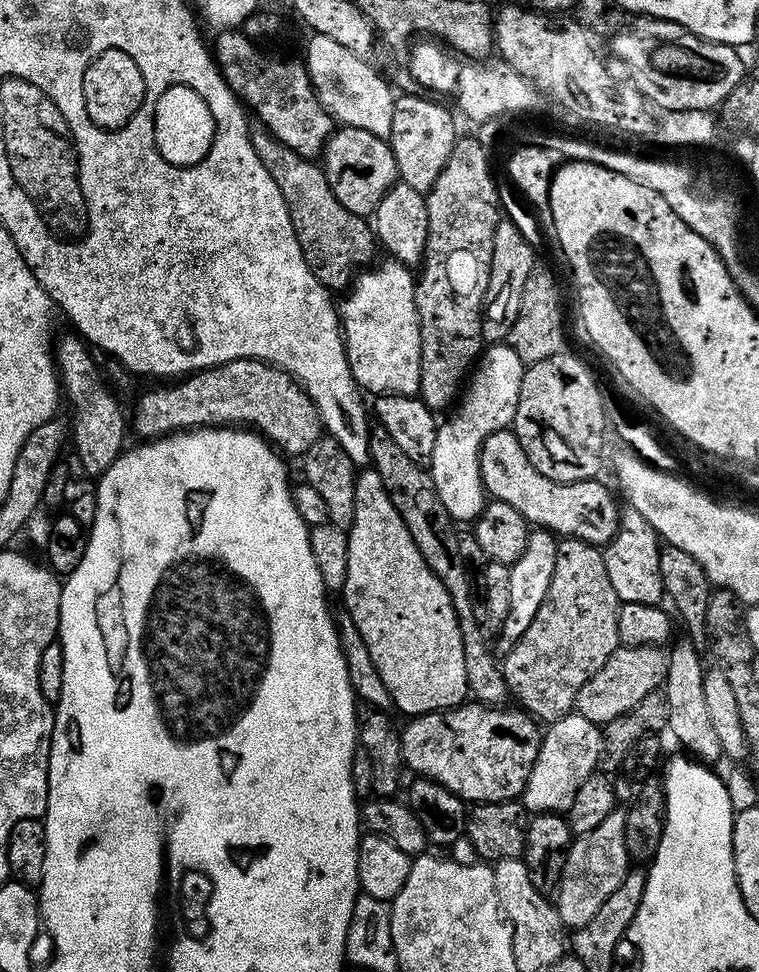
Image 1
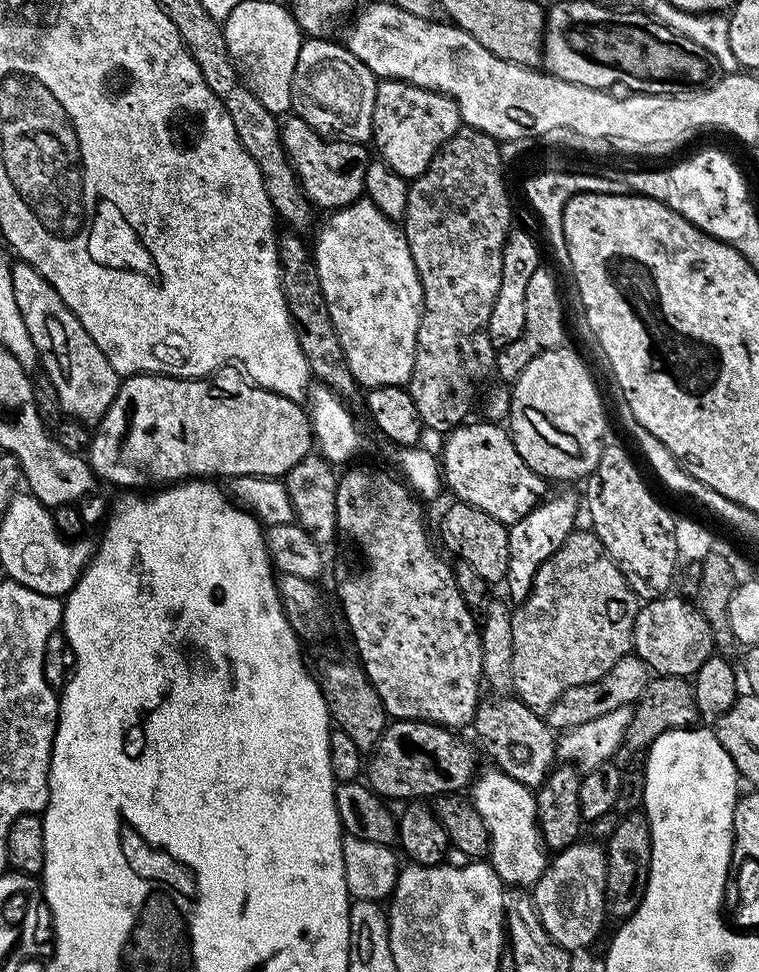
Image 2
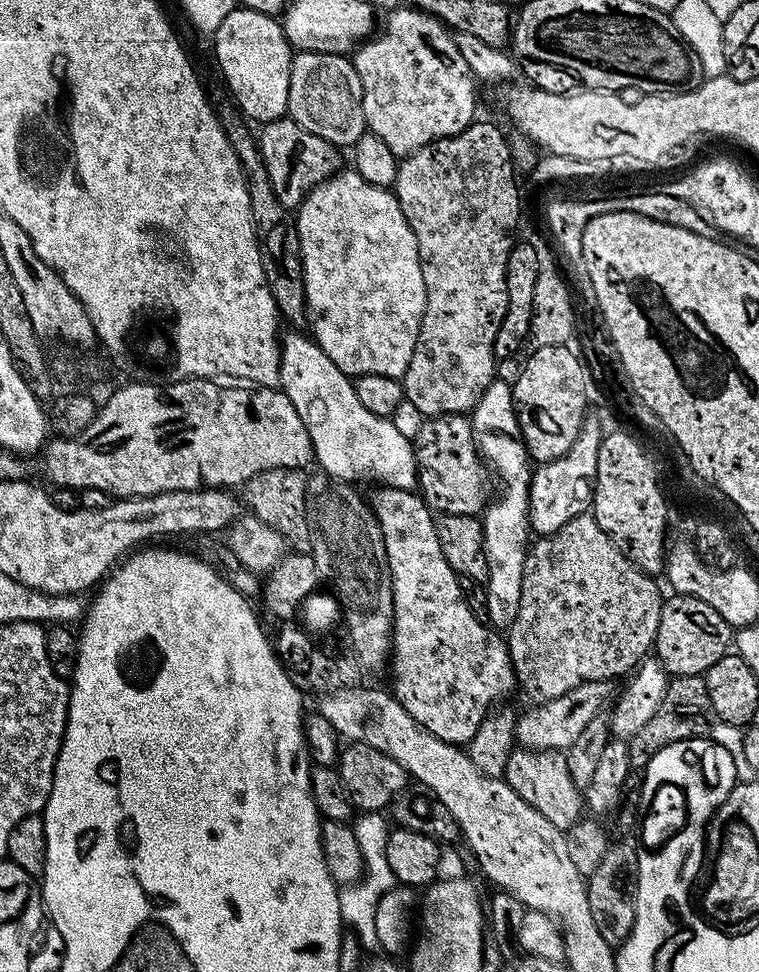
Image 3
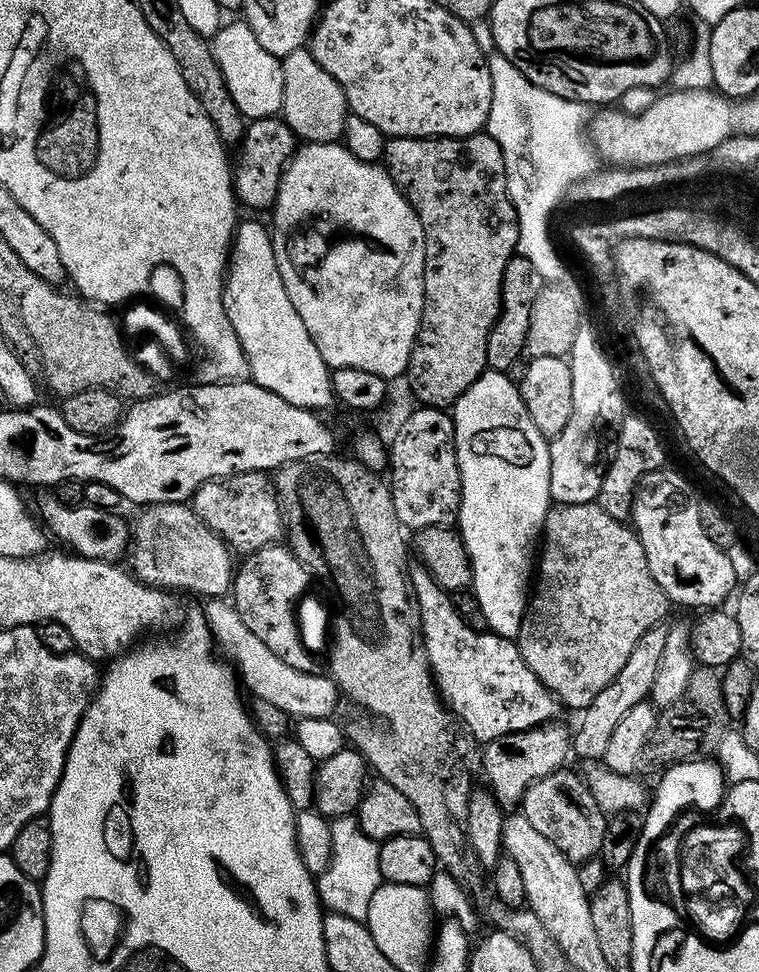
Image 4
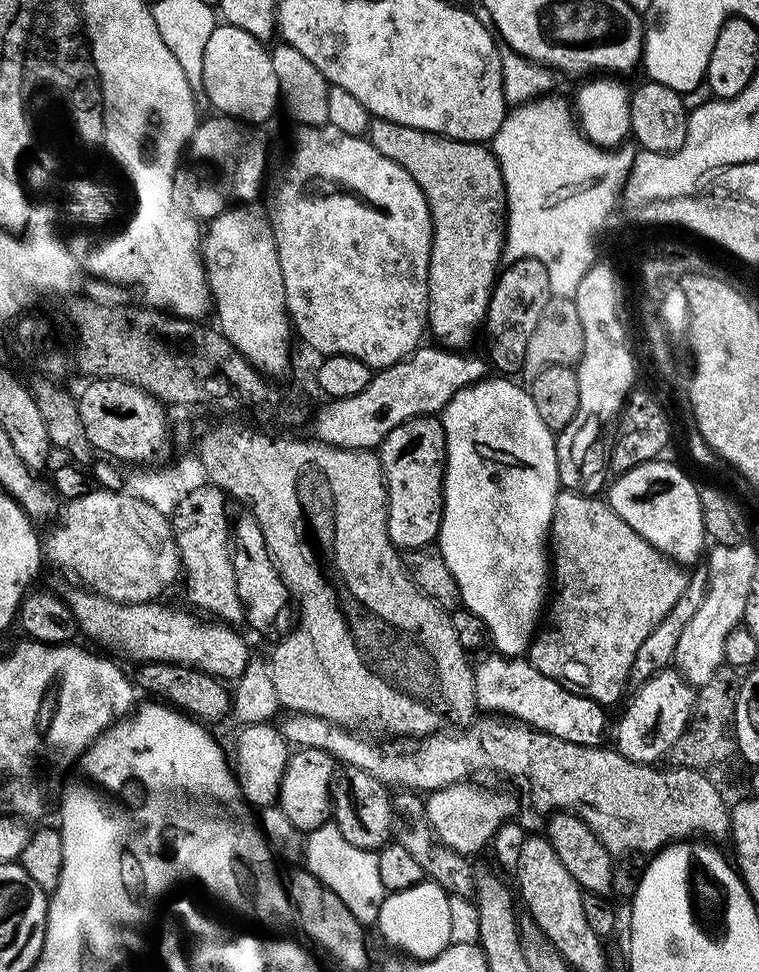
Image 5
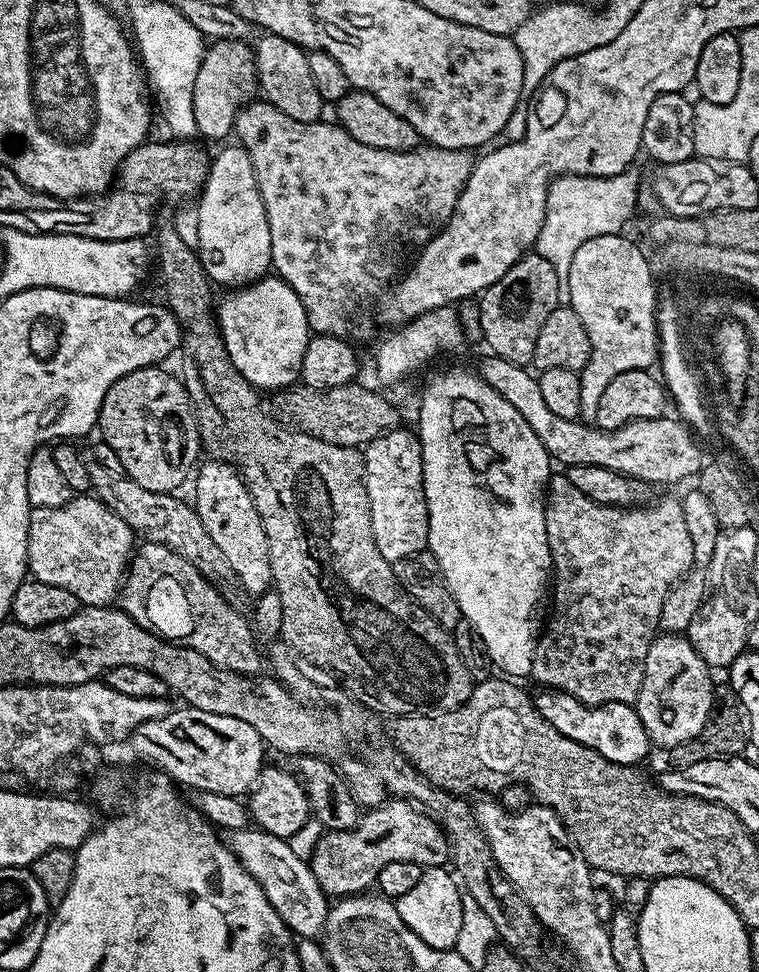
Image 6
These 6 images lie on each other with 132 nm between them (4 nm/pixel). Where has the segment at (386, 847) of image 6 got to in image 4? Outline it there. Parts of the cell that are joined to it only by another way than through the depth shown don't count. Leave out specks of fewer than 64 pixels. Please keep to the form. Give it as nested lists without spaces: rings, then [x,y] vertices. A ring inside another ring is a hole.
[[[560,723],[539,724],[536,728],[489,740],[483,745],[484,776],[492,783],[490,792],[497,804],[519,805],[524,799],[525,790],[535,780],[565,767],[564,759],[570,756],[570,728]]]

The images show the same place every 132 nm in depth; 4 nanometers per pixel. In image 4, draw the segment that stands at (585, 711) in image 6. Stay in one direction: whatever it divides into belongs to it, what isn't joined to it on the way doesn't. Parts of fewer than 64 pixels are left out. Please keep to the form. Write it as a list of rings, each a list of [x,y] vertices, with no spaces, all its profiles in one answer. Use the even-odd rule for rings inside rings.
[[[424,567],[414,568],[410,572],[410,587],[416,609],[420,612],[420,635],[424,637],[426,658],[432,667],[436,690],[449,710],[467,726],[472,737],[478,742],[487,742],[555,721],[559,717],[556,715],[562,712],[562,705],[554,693],[546,690],[546,686],[542,686],[542,682],[534,678],[534,670],[526,666],[515,639],[498,636],[491,630],[479,632],[478,629],[471,628],[460,617],[459,610],[452,605],[453,597],[450,593],[438,586],[438,582],[434,582],[434,578]]]

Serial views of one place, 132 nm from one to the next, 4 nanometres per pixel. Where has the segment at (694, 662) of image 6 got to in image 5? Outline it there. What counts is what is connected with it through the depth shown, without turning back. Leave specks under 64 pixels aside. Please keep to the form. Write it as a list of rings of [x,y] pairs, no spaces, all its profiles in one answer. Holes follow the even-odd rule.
[[[665,670],[654,674],[645,684],[631,693],[632,701],[623,705],[620,721],[615,721],[615,751],[623,754],[630,762],[655,765],[671,753],[674,742],[682,738],[692,718],[692,707],[696,701],[697,689],[693,688],[679,672]]]

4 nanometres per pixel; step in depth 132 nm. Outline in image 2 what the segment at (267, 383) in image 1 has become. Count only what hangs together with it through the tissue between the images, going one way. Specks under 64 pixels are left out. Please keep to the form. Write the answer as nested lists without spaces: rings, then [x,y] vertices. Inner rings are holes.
[[[224,365],[217,369],[211,376],[196,377],[190,380],[182,380],[179,376],[153,376],[151,374],[141,374],[139,376],[129,376],[121,383],[118,394],[106,410],[106,414],[95,425],[91,433],[90,445],[90,467],[97,477],[109,480],[112,484],[121,484],[124,490],[140,490],[143,484],[156,484],[164,486],[169,482],[183,482],[193,478],[214,478],[218,474],[224,478],[236,476],[257,476],[265,478],[284,478],[288,471],[302,458],[306,458],[314,448],[314,437],[312,434],[312,422],[307,411],[300,409],[299,401],[286,398],[277,392],[271,392],[265,388],[260,388],[249,382],[243,371],[237,365]]]

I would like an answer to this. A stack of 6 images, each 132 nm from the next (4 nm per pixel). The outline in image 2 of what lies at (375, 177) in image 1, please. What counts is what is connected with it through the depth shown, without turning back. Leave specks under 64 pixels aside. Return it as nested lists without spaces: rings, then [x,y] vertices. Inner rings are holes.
[[[292,114],[281,123],[280,141],[304,195],[317,209],[335,210],[364,196],[366,170],[370,155],[363,143],[339,138],[325,138],[314,131],[300,116]]]

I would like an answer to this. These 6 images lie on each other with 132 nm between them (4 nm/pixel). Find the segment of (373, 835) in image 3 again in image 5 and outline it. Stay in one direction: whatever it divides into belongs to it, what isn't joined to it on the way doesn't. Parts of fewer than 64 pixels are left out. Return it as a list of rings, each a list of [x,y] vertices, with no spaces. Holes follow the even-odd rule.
[[[329,820],[318,830],[307,833],[302,858],[305,869],[339,896],[360,924],[372,926],[377,923],[386,895],[378,873],[377,851],[351,845],[335,821]]]

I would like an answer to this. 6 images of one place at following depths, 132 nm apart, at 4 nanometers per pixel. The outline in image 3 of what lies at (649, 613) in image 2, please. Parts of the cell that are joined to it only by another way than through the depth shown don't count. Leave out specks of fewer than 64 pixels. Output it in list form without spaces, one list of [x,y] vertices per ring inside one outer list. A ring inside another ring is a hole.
[[[669,595],[658,618],[658,634],[654,645],[655,659],[669,677],[703,676],[707,669],[727,655],[734,644],[734,629],[706,602],[693,596]]]

